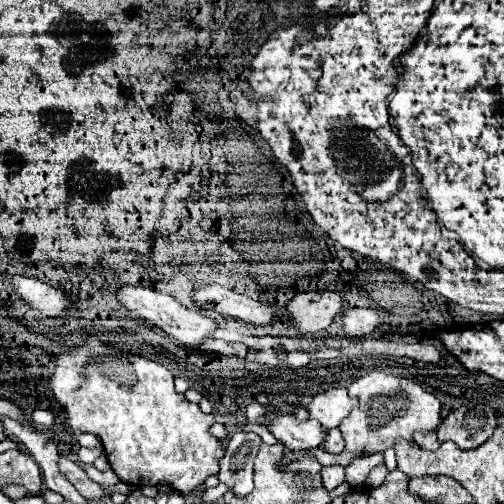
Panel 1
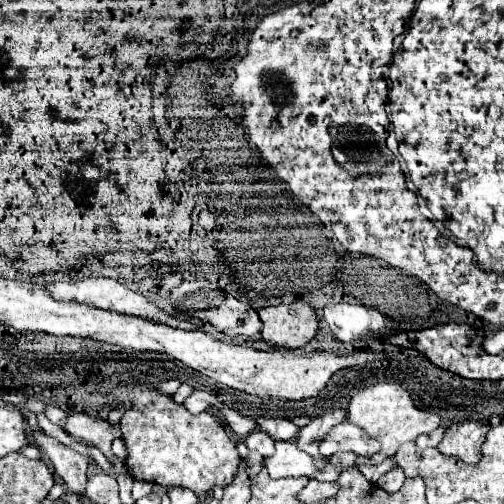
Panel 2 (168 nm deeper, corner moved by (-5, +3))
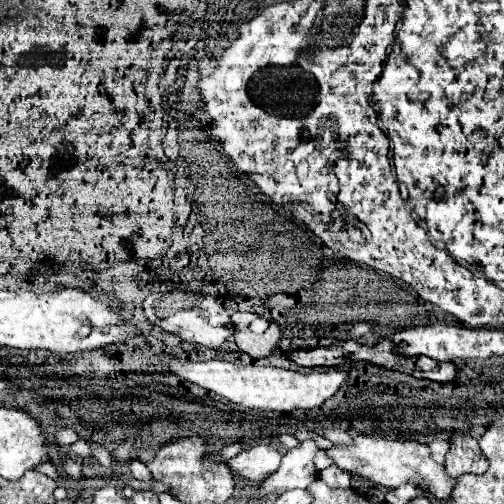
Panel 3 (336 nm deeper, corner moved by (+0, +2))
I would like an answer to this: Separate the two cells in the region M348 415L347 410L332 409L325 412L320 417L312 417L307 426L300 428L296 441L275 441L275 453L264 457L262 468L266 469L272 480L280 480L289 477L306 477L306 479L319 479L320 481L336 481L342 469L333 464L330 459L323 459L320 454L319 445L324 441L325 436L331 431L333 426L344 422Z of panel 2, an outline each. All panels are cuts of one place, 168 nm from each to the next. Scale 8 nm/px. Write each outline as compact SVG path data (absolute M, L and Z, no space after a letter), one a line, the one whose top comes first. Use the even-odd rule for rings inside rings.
M344 409L328 410L320 417L312 417L310 423L300 428L298 432L298 437L296 437L297 449L313 458L314 466L319 472L324 469L324 459L319 450L320 442L324 441L325 436L333 426L344 422L347 415L347 410Z
M275 441L275 453L264 457L262 468L266 469L272 480L306 477L328 483L336 481L342 472L330 459L324 459L324 469L319 472L314 466L313 458L297 449L296 441Z

